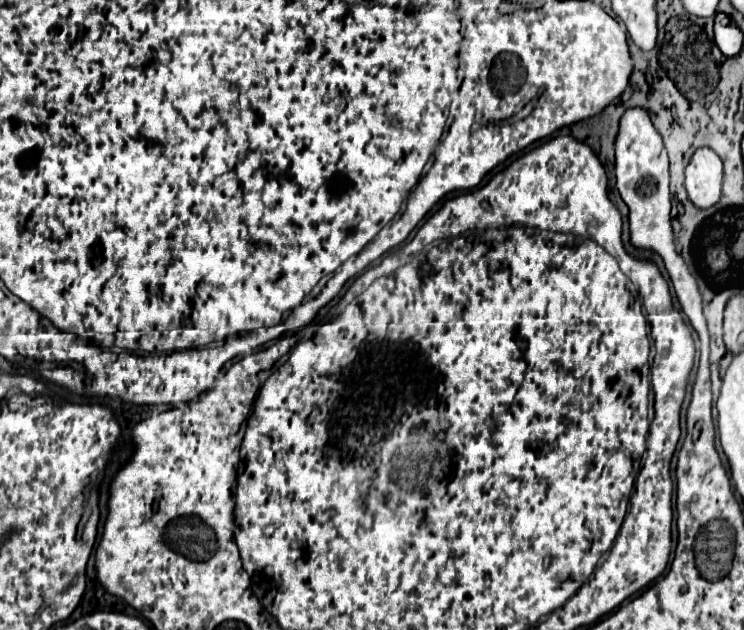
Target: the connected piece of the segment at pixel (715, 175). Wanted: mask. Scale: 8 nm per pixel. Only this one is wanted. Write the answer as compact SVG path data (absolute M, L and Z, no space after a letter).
M698 148L686 166L686 192L694 206L710 208L720 200L722 160L710 148Z

